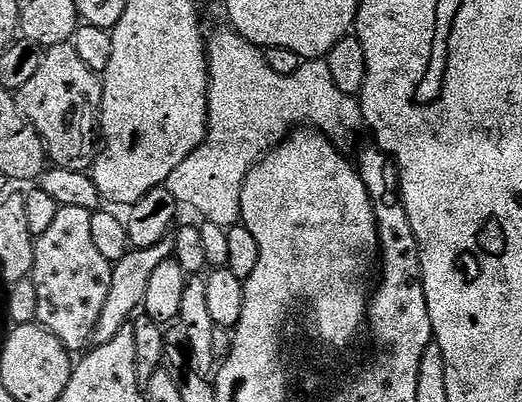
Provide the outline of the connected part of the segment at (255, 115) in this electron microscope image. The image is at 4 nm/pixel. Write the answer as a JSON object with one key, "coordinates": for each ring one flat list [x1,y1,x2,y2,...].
{"coordinates":[[227,29,227,31,218,31,208,43,208,58,210,61,210,121,206,124,206,140,203,141,200,146,196,148,190,154,187,159,180,163,180,169,176,169,176,173,172,173,168,177,168,181,165,186,170,193,175,195,179,201,183,204,186,203,194,211,199,211,203,216,201,217,207,223,215,223,221,227,227,229,235,226,241,220,242,217,242,186,244,181,248,177,250,170,258,164,264,156,269,151,274,150,278,144,286,140,287,135,295,129,310,128,317,129,322,132,322,134,328,136,335,145,343,145,354,135,354,130,359,126,363,126,364,120,362,118,362,109,359,103,359,100,353,95,345,95,340,93,340,89,336,85,336,81,332,81,332,69,328,69,325,58,312,59,306,62,303,62,302,68,299,69,296,73,291,75,281,75,280,73,272,73,272,69,268,65,266,56,264,54,263,48,256,46,254,43,250,43,243,35,239,35,237,31,233,29]]}

